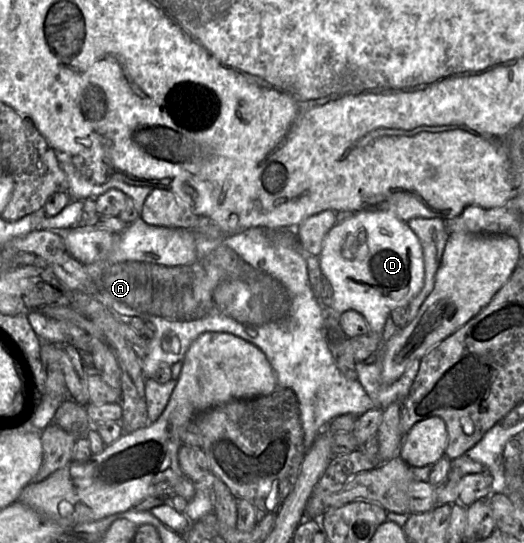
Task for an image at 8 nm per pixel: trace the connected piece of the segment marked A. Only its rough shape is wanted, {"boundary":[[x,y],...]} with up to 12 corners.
{"boundary":[[148,225],[86,266],[119,320],[154,324],[152,378],[205,332],[266,355],[306,452],[374,407],[322,335],[305,255],[278,229]]}

